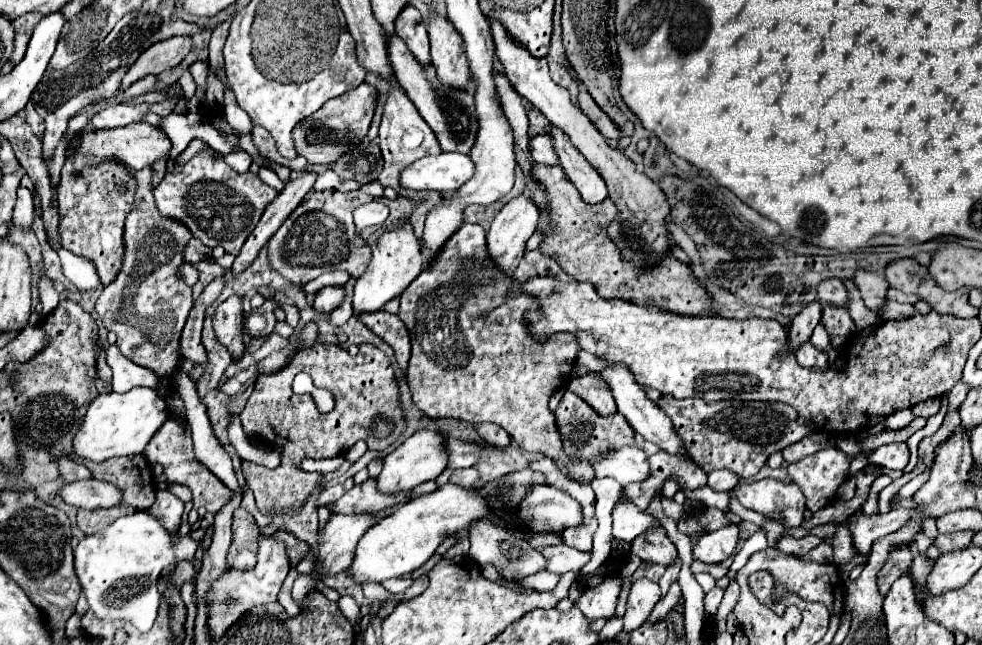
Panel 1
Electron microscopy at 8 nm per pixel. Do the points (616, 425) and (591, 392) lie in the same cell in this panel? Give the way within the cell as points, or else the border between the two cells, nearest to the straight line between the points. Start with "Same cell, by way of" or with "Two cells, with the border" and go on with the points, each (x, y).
Two cells, with the border (568, 388), (581, 397), (583, 401), (586, 401), (601, 417), (611, 417), (611, 415), (618, 412)

